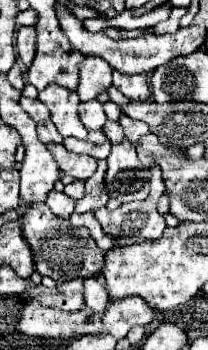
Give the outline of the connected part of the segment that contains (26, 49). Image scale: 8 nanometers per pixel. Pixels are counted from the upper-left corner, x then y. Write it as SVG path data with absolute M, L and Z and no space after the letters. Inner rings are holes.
M20 27L18 29L16 47L18 47L20 61L28 67L34 59L34 51L36 51L36 31L34 31L34 27Z

